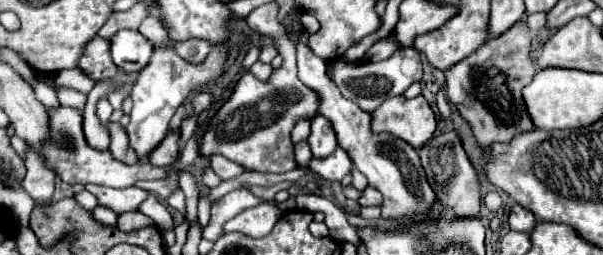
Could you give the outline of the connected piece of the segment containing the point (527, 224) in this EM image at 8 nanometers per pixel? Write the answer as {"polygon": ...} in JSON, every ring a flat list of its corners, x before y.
{"polygon":[[516,203,516,205,512,207,512,211,510,211,508,223,510,223,510,229,514,229,514,231,530,233,530,231,534,229,534,225,536,225,536,217,534,217,532,211,528,211,528,209,524,209,522,205]]}

